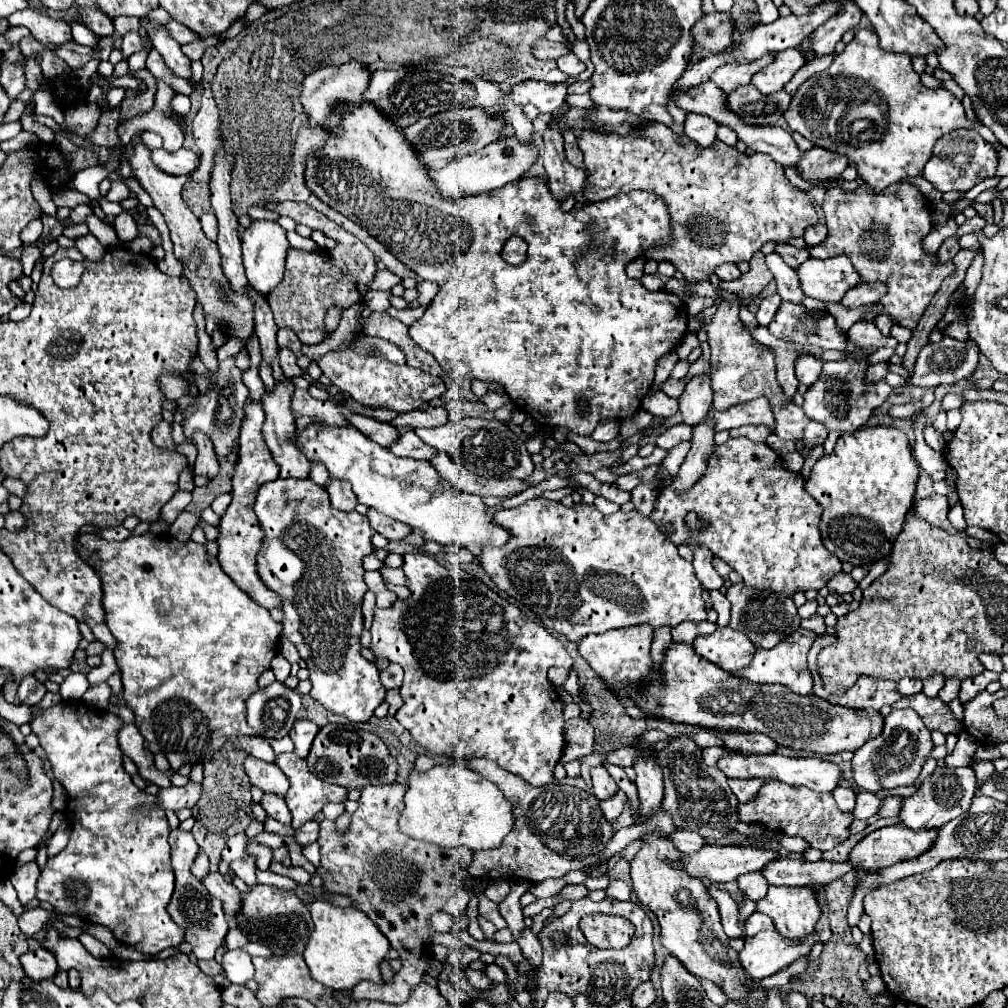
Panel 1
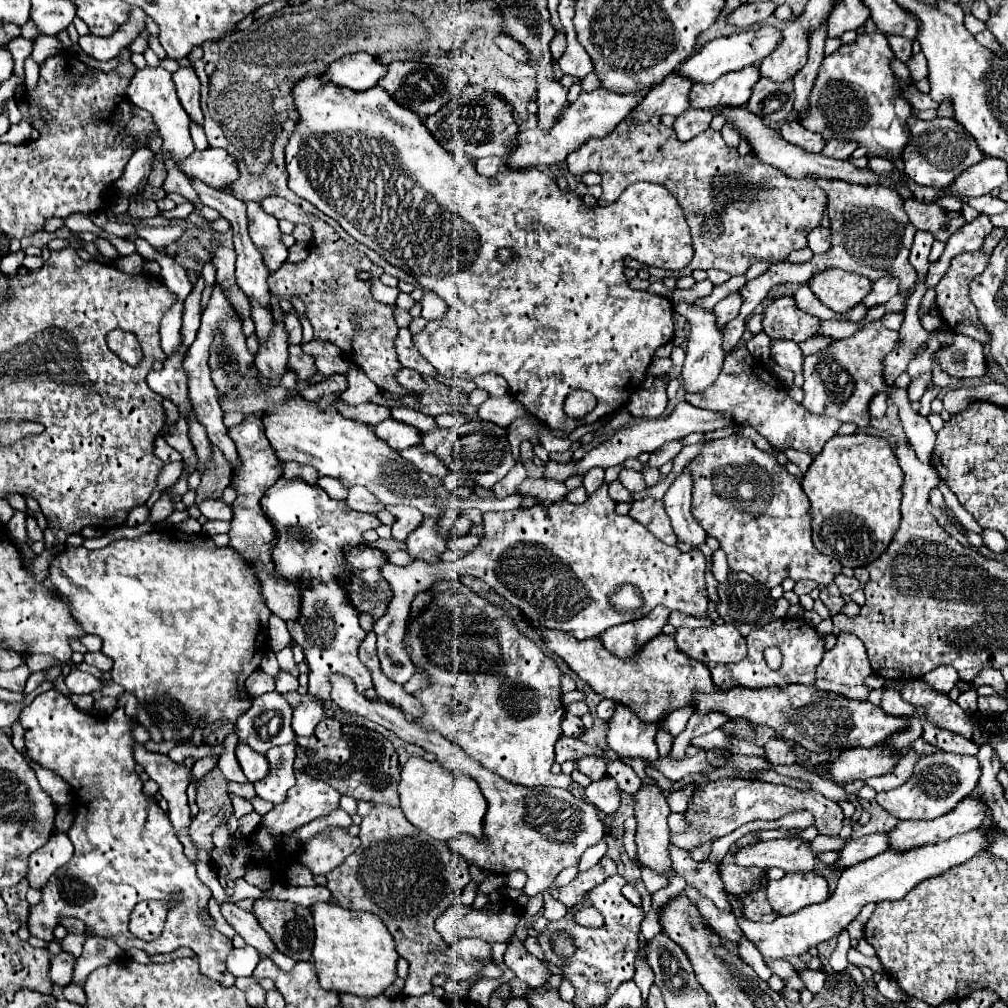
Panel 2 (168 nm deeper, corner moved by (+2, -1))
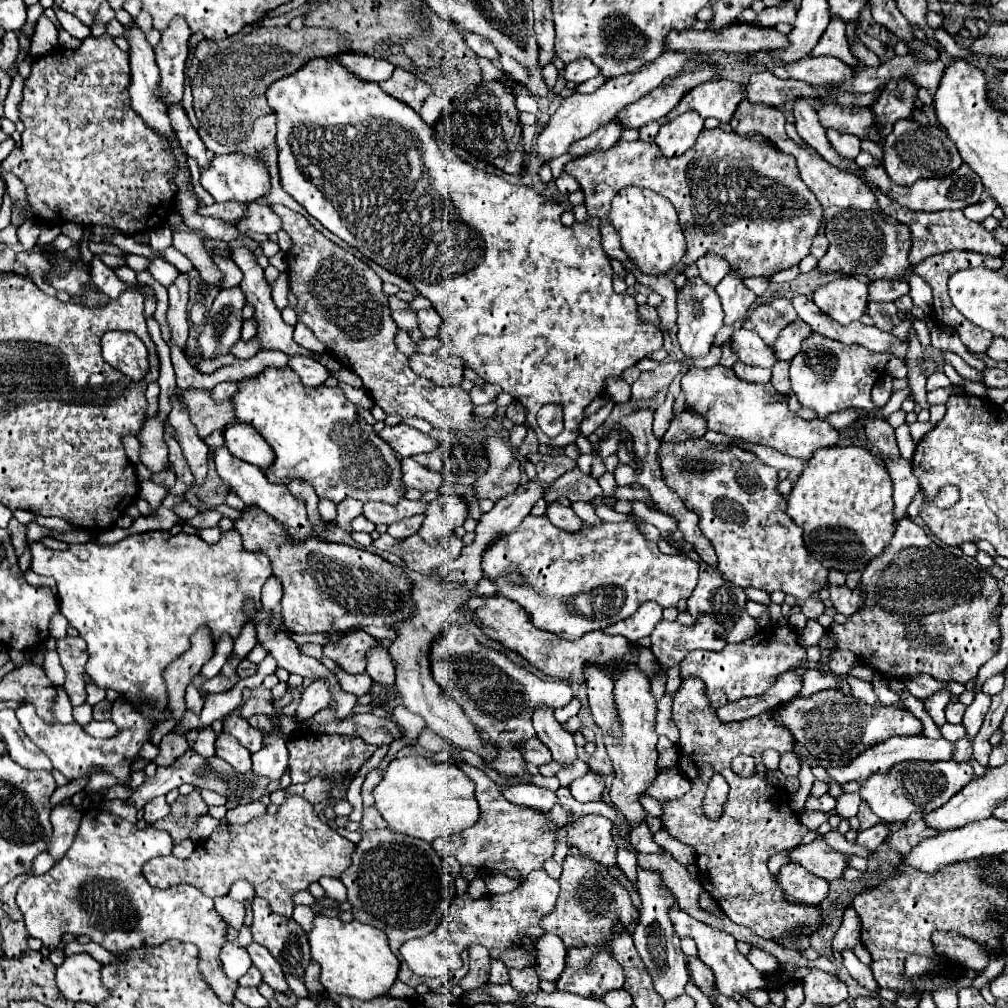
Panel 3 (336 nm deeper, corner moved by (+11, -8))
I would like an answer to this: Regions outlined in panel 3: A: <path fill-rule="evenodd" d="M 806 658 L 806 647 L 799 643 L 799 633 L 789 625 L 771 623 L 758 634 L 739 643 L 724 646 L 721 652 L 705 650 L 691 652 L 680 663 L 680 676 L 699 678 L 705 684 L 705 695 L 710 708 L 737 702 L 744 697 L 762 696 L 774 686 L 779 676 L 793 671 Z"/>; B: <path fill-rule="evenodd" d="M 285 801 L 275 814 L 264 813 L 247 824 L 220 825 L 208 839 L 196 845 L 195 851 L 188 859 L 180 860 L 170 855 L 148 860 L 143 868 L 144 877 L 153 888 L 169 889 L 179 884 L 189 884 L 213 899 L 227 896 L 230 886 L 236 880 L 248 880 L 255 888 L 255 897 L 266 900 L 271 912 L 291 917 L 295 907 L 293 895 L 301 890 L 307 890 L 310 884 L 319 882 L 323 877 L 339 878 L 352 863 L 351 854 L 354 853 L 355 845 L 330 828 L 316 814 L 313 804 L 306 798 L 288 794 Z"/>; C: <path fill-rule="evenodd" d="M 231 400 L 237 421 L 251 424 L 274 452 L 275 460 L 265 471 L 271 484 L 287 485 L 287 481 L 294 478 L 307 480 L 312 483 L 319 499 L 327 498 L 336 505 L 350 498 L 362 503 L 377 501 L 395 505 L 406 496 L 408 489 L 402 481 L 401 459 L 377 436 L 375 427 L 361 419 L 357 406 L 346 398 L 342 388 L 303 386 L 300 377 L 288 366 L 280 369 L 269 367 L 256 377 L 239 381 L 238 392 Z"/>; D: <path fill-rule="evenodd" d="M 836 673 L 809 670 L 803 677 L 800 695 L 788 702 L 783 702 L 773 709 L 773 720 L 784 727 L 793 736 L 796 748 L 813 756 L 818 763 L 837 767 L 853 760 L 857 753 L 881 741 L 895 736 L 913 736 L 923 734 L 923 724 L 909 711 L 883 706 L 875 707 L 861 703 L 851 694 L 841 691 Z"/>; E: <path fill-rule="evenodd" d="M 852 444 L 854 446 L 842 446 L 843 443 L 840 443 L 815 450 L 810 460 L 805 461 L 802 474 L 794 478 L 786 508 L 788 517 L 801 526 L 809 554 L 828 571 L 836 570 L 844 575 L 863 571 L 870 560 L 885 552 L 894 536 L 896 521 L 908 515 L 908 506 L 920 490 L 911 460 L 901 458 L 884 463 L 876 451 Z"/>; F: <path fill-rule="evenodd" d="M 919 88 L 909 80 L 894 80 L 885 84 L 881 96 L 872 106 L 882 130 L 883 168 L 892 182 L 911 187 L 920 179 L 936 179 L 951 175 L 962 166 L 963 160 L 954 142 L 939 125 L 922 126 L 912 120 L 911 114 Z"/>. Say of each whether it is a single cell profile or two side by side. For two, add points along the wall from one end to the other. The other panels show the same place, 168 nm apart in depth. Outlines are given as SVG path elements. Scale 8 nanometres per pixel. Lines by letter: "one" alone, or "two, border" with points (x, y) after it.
A: one
B: one
C: one
D: two, border (840, 691), (828, 688), (808, 695), (800, 695)
E: two, border (886, 463), (885, 468), (892, 482), (893, 515), (895, 521)
F: two, border (909, 118), (898, 120), (885, 137)

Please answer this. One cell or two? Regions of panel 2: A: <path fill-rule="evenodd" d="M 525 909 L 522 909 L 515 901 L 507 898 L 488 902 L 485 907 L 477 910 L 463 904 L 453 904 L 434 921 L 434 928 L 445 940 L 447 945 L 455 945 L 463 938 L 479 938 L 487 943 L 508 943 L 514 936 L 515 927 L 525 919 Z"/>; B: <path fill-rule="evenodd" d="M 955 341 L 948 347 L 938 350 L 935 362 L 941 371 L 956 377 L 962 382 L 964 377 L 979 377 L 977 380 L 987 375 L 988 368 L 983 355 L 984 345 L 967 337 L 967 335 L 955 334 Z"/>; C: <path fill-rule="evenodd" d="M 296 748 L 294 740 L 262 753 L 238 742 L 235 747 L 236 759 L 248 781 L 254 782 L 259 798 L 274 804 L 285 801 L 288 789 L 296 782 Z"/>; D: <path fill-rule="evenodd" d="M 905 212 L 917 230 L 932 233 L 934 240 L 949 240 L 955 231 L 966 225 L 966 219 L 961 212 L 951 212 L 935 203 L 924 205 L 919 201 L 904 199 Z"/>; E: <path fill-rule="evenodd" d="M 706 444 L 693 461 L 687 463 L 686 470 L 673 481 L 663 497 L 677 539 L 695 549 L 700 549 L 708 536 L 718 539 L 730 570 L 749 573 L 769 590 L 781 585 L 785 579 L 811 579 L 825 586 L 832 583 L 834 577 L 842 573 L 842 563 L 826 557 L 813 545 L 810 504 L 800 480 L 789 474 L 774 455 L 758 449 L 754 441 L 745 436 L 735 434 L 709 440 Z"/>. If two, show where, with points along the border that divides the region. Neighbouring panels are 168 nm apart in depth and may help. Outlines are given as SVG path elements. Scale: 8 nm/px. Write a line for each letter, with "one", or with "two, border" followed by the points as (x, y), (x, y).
A: one
B: one
C: two, border (264, 753), (269, 769), (268, 772), (262, 779), (254, 782)
D: one
E: two, border (686, 470), (692, 480), (692, 515), (707, 536)

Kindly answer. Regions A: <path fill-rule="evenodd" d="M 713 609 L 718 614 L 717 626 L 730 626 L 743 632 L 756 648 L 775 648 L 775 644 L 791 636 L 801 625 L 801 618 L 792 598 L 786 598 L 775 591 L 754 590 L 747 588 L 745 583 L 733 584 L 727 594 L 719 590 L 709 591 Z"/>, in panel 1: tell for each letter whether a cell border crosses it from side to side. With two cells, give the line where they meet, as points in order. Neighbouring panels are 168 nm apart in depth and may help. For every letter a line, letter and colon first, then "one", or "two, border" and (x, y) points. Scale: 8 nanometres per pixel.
A: two, border (724, 594), (730, 603), (730, 620), (728, 624)

